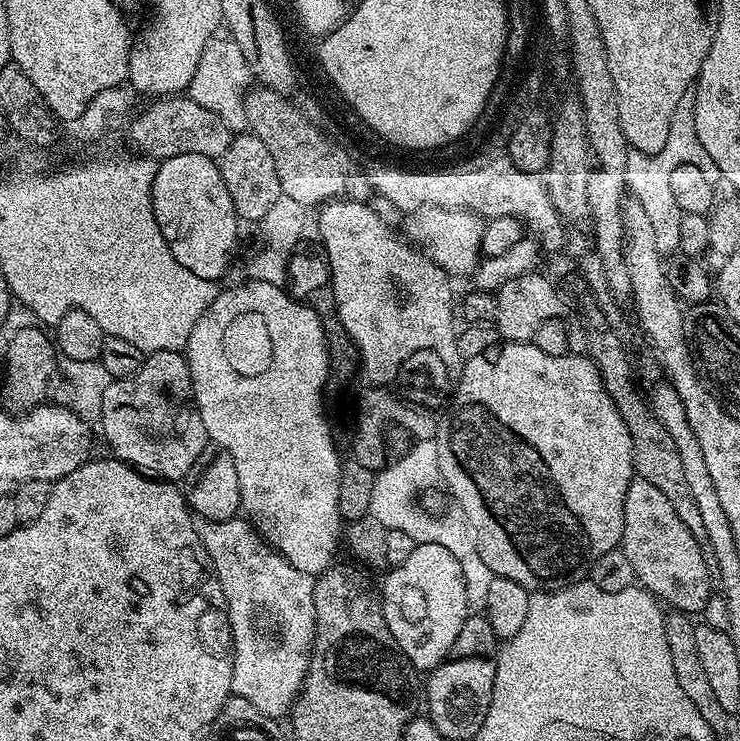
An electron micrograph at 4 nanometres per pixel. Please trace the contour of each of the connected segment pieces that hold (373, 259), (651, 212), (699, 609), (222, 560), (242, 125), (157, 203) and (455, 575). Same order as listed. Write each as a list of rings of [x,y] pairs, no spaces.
[[[330,200],[319,209],[320,217],[316,220],[320,240],[324,243],[322,252],[328,259],[331,272],[330,295],[336,302],[336,317],[342,322],[348,337],[356,343],[363,375],[368,375],[367,383],[372,386],[391,385],[402,362],[406,362],[410,354],[426,350],[434,350],[434,354],[446,362],[446,370],[459,373],[462,357],[456,341],[458,329],[454,300],[452,304],[453,277],[401,233],[400,237],[370,205],[362,200]]]
[[[686,95],[682,98],[684,108],[678,108],[680,116],[674,114],[676,128],[670,126],[672,140],[666,138],[666,146],[653,156],[644,156],[641,152],[632,150],[628,153],[628,161],[624,169],[628,179],[627,191],[638,202],[642,202],[642,210],[650,217],[650,223],[654,230],[654,239],[658,250],[662,254],[679,253],[678,238],[681,236],[680,223],[684,217],[678,202],[674,202],[674,193],[670,187],[670,174],[677,166],[683,164],[698,164],[701,166],[709,163],[708,156],[702,150],[698,142],[698,134],[694,130],[694,106],[693,97]]]
[[[639,478],[632,479],[626,490],[622,547],[626,558],[630,558],[630,566],[634,566],[639,587],[651,592],[657,601],[668,603],[669,609],[685,614],[703,613],[706,602],[714,595],[714,580],[708,575],[709,557],[690,534],[686,522],[674,514],[666,494]]]
[[[193,515],[192,521],[202,546],[206,546],[206,554],[210,554],[210,562],[226,598],[232,627],[232,691],[246,698],[246,702],[258,706],[262,714],[273,718],[287,717],[304,684],[312,657],[312,643],[316,641],[316,615],[312,597],[316,576],[290,566],[284,555],[267,544],[247,519],[207,520]]]
[[[215,36],[206,42],[202,56],[198,61],[196,73],[186,89],[186,94],[198,105],[205,106],[208,110],[214,111],[214,114],[218,114],[226,122],[229,129],[239,134],[249,129],[244,98],[253,80],[249,63],[243,57],[238,44],[231,40],[231,37]]]
[[[178,154],[178,158],[159,161],[156,177],[152,183],[152,213],[174,254],[174,258],[190,274],[198,274],[203,280],[219,281],[220,275],[228,268],[228,259],[236,248],[240,236],[241,221],[230,202],[226,182],[222,182],[220,165],[213,157],[202,154]]]
[[[417,544],[414,554],[410,554],[406,562],[395,565],[388,574],[384,580],[384,588],[382,584],[386,626],[390,626],[394,642],[398,642],[413,669],[434,669],[448,659],[454,649],[454,638],[458,638],[458,630],[462,630],[462,622],[470,614],[466,606],[466,582],[462,578],[462,566],[458,566],[454,554],[450,554],[446,546]]]

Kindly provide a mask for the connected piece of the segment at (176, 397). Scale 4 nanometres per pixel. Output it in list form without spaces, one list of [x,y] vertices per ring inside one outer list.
[[[153,352],[145,355],[144,365],[138,374],[125,380],[113,380],[110,386],[106,386],[106,394],[102,394],[102,414],[98,427],[104,431],[104,440],[112,447],[111,455],[115,459],[169,482],[183,481],[190,466],[198,462],[198,454],[202,454],[209,443],[200,412],[196,408],[196,400],[192,397],[190,366],[180,352]]]

